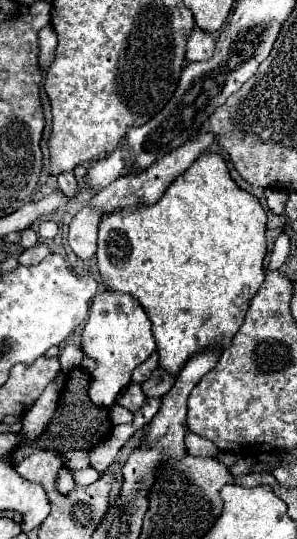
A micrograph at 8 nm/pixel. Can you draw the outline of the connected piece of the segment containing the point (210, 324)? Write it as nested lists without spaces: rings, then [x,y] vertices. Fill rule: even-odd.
[[[210,153],[210,155],[202,155],[198,157],[198,161],[194,161],[162,195],[160,201],[156,201],[154,205],[146,205],[146,207],[138,207],[134,211],[124,209],[118,213],[112,213],[108,217],[102,219],[100,223],[100,231],[98,231],[98,251],[96,251],[96,261],[98,261],[98,271],[102,277],[102,285],[108,291],[114,293],[128,293],[132,295],[146,311],[150,323],[152,323],[152,333],[156,339],[156,353],[160,357],[160,367],[164,371],[168,371],[172,377],[176,377],[180,373],[180,369],[186,365],[186,361],[190,357],[194,357],[194,353],[202,353],[206,349],[226,349],[230,347],[234,335],[238,333],[240,325],[244,323],[244,315],[248,311],[248,303],[250,299],[258,293],[258,289],[264,283],[264,255],[266,255],[266,211],[264,207],[258,203],[258,199],[246,191],[242,191],[230,177],[228,167],[224,163],[224,159],[218,153]]]

